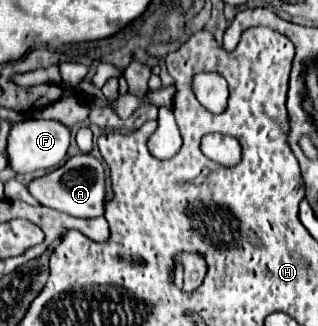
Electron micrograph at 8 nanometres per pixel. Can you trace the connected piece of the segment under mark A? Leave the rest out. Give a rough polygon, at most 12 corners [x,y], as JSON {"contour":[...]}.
{"contour":[[86,153],[28,185],[72,217],[104,215],[106,175]]}

